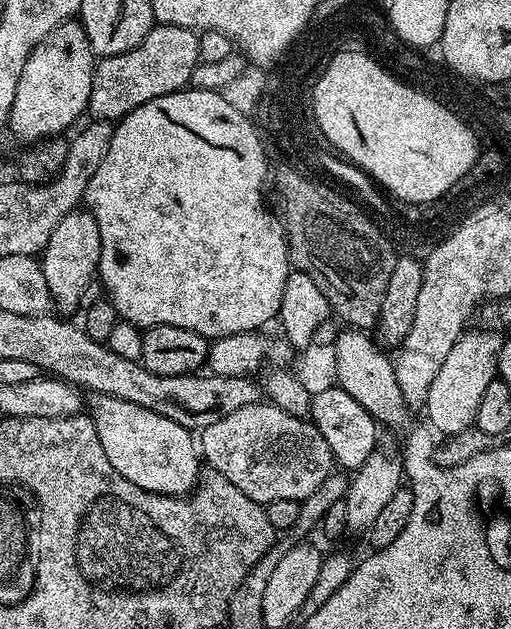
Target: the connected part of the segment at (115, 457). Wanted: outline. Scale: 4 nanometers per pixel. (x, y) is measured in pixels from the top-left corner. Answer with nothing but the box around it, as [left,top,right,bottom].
[90,394,202,496]

